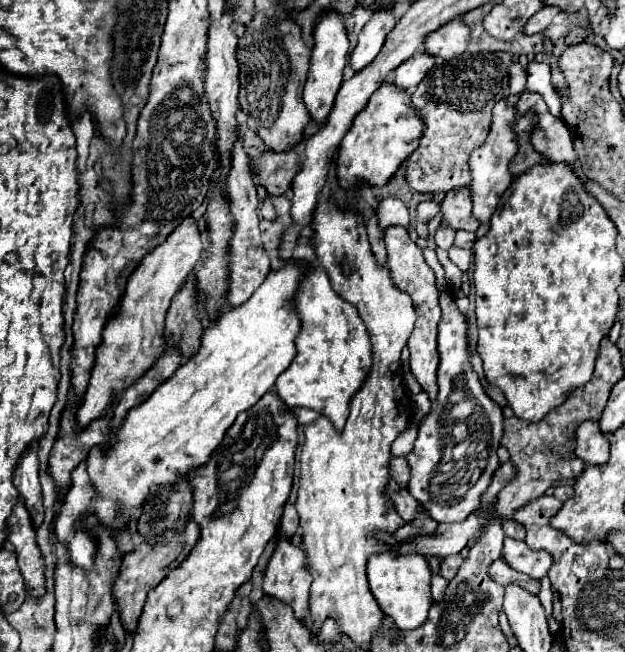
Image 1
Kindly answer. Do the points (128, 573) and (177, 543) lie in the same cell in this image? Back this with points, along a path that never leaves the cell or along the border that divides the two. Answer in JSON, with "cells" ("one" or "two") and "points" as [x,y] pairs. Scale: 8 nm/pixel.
{"cells":"one","points":[[155,562]]}

